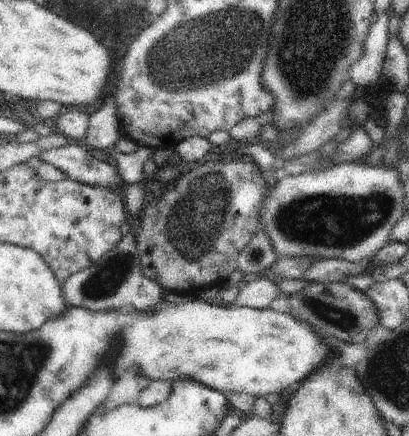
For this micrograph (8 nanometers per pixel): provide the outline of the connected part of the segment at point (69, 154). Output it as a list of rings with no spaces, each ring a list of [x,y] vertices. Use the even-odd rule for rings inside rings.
[[[72,144],[59,148],[42,150],[37,158],[44,164],[57,167],[63,171],[66,178],[84,182],[95,186],[106,186],[120,189],[119,183],[123,182],[116,174],[116,168],[94,158],[90,150],[81,144]]]

